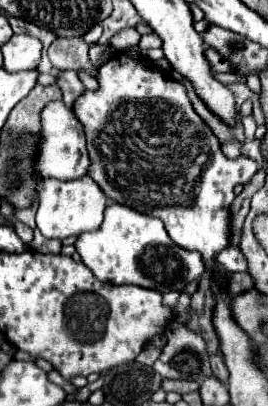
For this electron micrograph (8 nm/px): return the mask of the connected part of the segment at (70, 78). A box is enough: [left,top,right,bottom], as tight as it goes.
[58,71,86,109]

